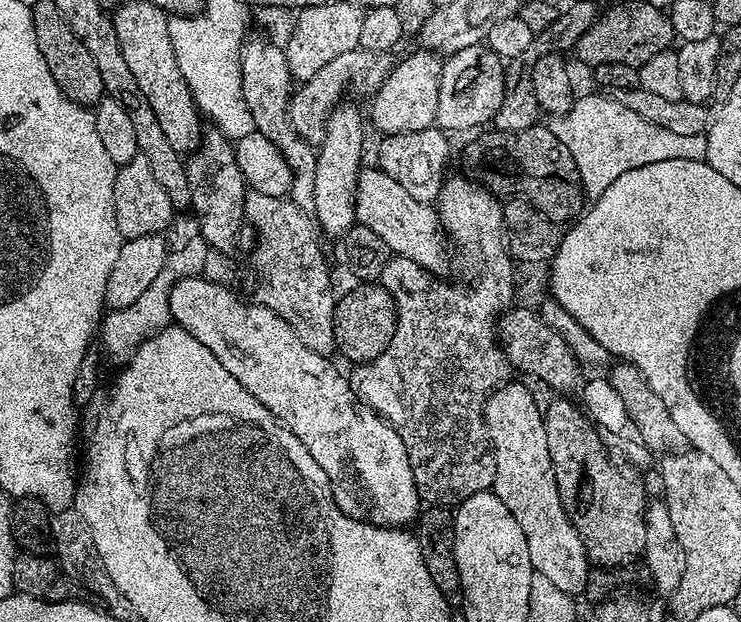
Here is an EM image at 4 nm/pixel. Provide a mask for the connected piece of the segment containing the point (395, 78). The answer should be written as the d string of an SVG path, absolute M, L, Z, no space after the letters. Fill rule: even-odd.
M416 50L416 53L413 56L408 56L392 73L385 75L383 77L380 87L376 90L374 97L372 99L372 120L370 116L370 124L377 128L380 131L380 134L384 136L393 136L394 134L406 134L407 132L413 132L414 130L426 130L427 128L433 127L436 124L436 111L438 110L438 86L440 85L440 70L442 67L442 60L437 53L434 52L425 52L423 50Z

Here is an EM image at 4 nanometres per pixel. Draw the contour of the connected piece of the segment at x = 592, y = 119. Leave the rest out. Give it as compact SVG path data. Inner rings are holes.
M586 94L580 97L579 95L573 101L566 115L554 116L549 119L551 132L572 154L572 158L578 166L581 187L589 199L595 200L600 197L616 178L621 177L628 170L638 169L639 166L672 160L704 160L707 157L708 139L704 134L689 136L670 132L670 130L644 119L640 114L636 114L631 108L618 103L611 96L600 95L604 96Z

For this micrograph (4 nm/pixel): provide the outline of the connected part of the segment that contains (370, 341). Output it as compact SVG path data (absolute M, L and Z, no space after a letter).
M364 282L337 299L335 308L335 340L339 355L354 362L371 363L392 343L398 313L395 305L388 304L391 296L383 285Z

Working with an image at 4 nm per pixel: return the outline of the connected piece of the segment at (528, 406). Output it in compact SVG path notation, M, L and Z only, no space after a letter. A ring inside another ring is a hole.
M505 382L484 401L484 431L496 459L496 477L491 491L510 510L525 535L532 571L547 578L558 590L569 594L583 593L587 586L590 561L576 528L568 520L560 501L550 450L546 450L546 426L541 405L524 384Z

